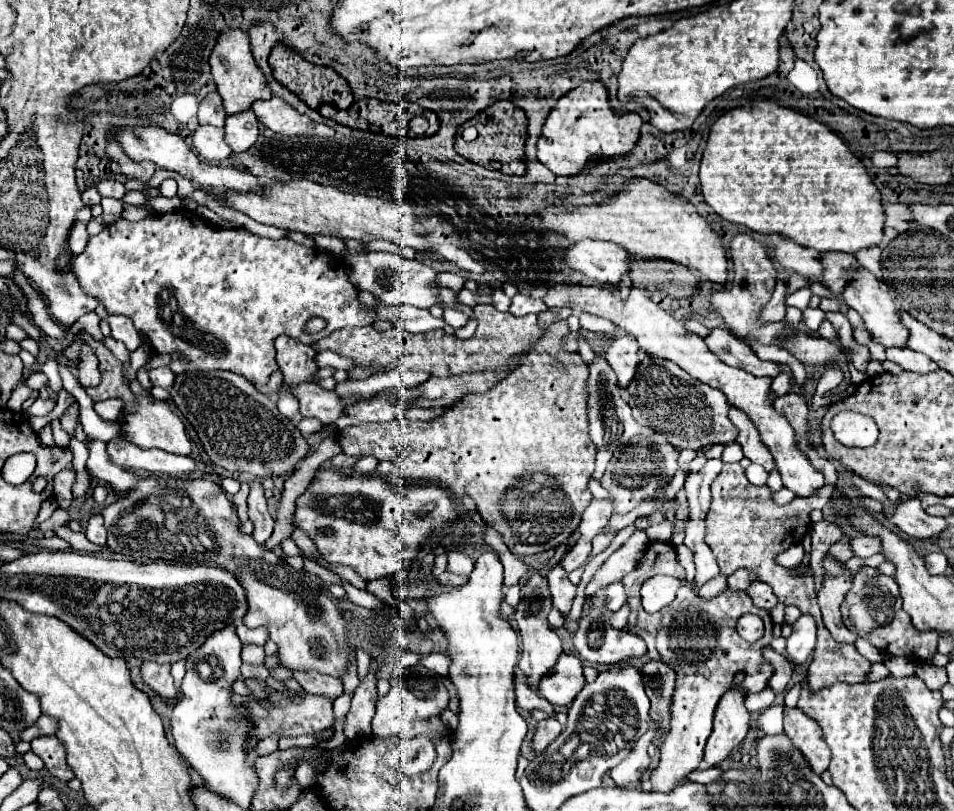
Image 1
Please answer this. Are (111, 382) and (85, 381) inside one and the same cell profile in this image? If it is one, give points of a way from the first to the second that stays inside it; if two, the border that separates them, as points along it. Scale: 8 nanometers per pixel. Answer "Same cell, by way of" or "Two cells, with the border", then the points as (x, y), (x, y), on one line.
Two cells, with the border (82, 343), (88, 344), (95, 351), (95, 354), (98, 356), (99, 359), (99, 370), (101, 373), (101, 383), (97, 387), (92, 387), (87, 390)

